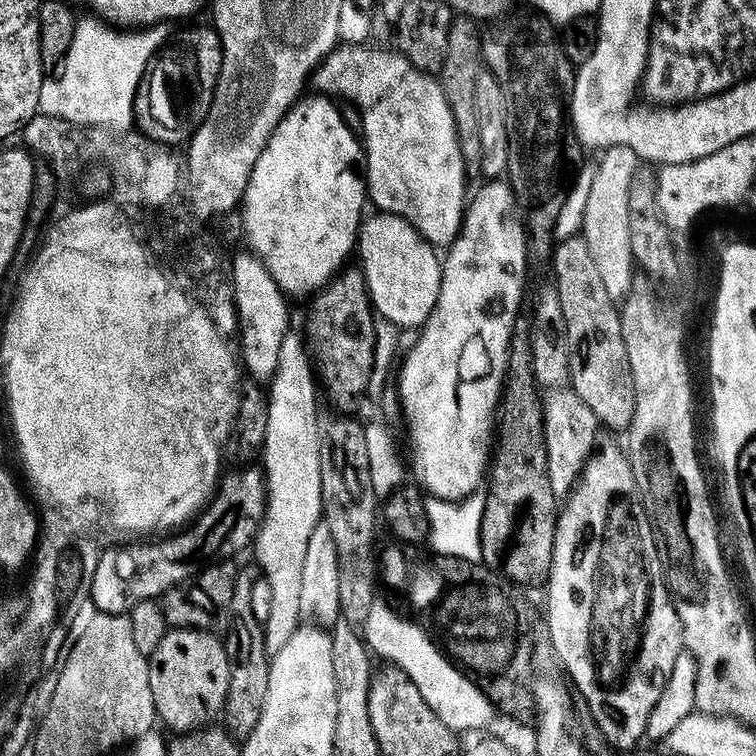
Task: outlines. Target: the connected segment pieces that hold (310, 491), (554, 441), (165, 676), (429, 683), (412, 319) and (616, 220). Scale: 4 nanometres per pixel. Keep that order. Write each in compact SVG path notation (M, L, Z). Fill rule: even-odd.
M290 330L282 338L282 347L278 350L278 366L274 370L266 388L268 397L268 417L266 418L266 438L262 449L264 464L264 486L268 489L268 502L264 505L264 521L256 532L254 549L255 563L262 573L262 580L268 583L268 617L263 617L264 648L274 654L286 646L290 634L301 627L302 613L300 595L302 594L302 561L306 559L306 546L310 543L310 534L314 526L322 522L322 470L320 469L320 421L321 413L316 413L316 390L318 394L318 376L314 371L314 360L303 335Z
M571 387L553 388L543 397L544 409L544 449L546 466L550 474L550 486L558 498L567 497L572 491L584 464L597 447L596 428L598 421L594 410L578 398Z
M169 627L167 631L164 632L162 639L158 642L158 646L154 648L148 659L147 674L150 679L150 692L153 695L154 706L156 710L156 715L159 721L163 722L178 734L183 734L189 731L195 731L199 727L205 727L210 723L213 723L214 718L219 719L223 713L225 700L228 697L229 692L229 682L230 682L230 670L232 669L231 660L228 657L227 645L220 639L220 641L215 637L217 636L213 631L202 631L200 628L176 628Z
M383 602L377 603L364 619L362 634L369 649L383 661L397 664L422 690L422 698L457 734L468 732L471 728L484 728L492 720L494 707L479 683L471 675L459 672L445 653L434 643L431 636L419 623L411 624L396 612L391 612Z
M382 211L375 215L361 223L358 237L358 264L364 269L368 298L377 317L388 319L400 330L419 329L436 305L441 257L436 257L437 249L406 218Z
M614 146L603 149L600 169L588 188L588 201L584 204L584 229L582 235L594 250L594 263L598 265L598 275L606 286L606 294L620 302L634 287L632 268L634 259L631 250L631 210L630 190L633 188L638 171L638 157L630 146Z

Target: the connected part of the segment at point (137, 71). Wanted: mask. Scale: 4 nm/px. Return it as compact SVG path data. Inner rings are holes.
M95 15L77 19L74 30L74 42L70 42L70 50L64 55L60 76L45 79L40 95L40 112L46 115L60 116L72 124L97 124L100 128L114 128L113 130L128 130L134 124L134 102L140 80L152 57L167 43L167 27L141 26L135 30L121 30L116 26L109 26Z

